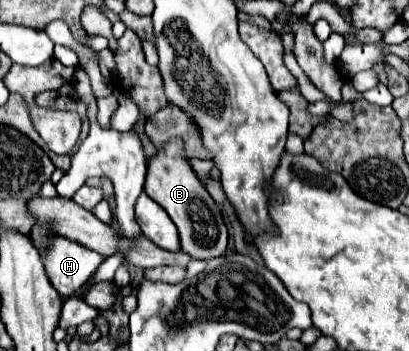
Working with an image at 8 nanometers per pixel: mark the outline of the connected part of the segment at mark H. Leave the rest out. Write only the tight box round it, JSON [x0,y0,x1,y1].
[40,237,104,297]

